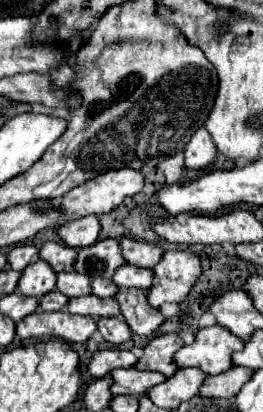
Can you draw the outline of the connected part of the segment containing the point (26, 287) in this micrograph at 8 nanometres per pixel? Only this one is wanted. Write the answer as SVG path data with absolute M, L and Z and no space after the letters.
M38 260L34 264L30 264L20 278L18 290L24 296L36 296L42 298L44 294L52 292L56 288L56 272L52 268L48 268L46 260Z

